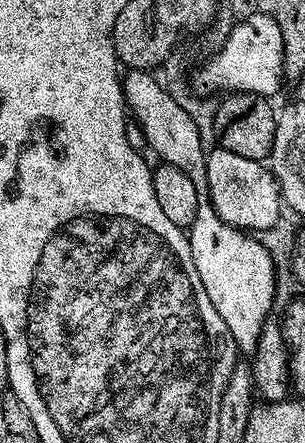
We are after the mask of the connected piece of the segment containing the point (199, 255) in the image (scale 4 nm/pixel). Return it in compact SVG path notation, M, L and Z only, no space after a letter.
M134 69L126 72L123 77L123 88L125 91L125 104L128 112L135 116L136 124L141 126L141 130L145 132L145 144L151 150L161 156L160 160L171 167L179 167L179 171L183 171L183 175L187 175L187 179L191 179L191 183L195 183L195 191L199 195L199 211L195 211L195 223L189 226L187 236L189 246L191 247L191 255L195 263L195 271L199 271L199 279L203 279L203 287L207 287L207 296L210 297L211 303L215 303L215 311L219 311L219 315L223 315L223 323L227 323L227 327L231 331L233 341L236 343L238 350L242 354L252 354L257 347L257 340L263 331L263 327L270 320L269 312L275 308L277 300L277 282L279 280L275 258L269 254L269 249L258 239L252 232L244 229L238 229L229 225L220 218L216 213L215 207L209 199L208 181L205 174L205 162L207 152L203 144L200 142L199 130L195 125L194 119L175 103L167 95L167 91L155 83L149 71L144 69Z

